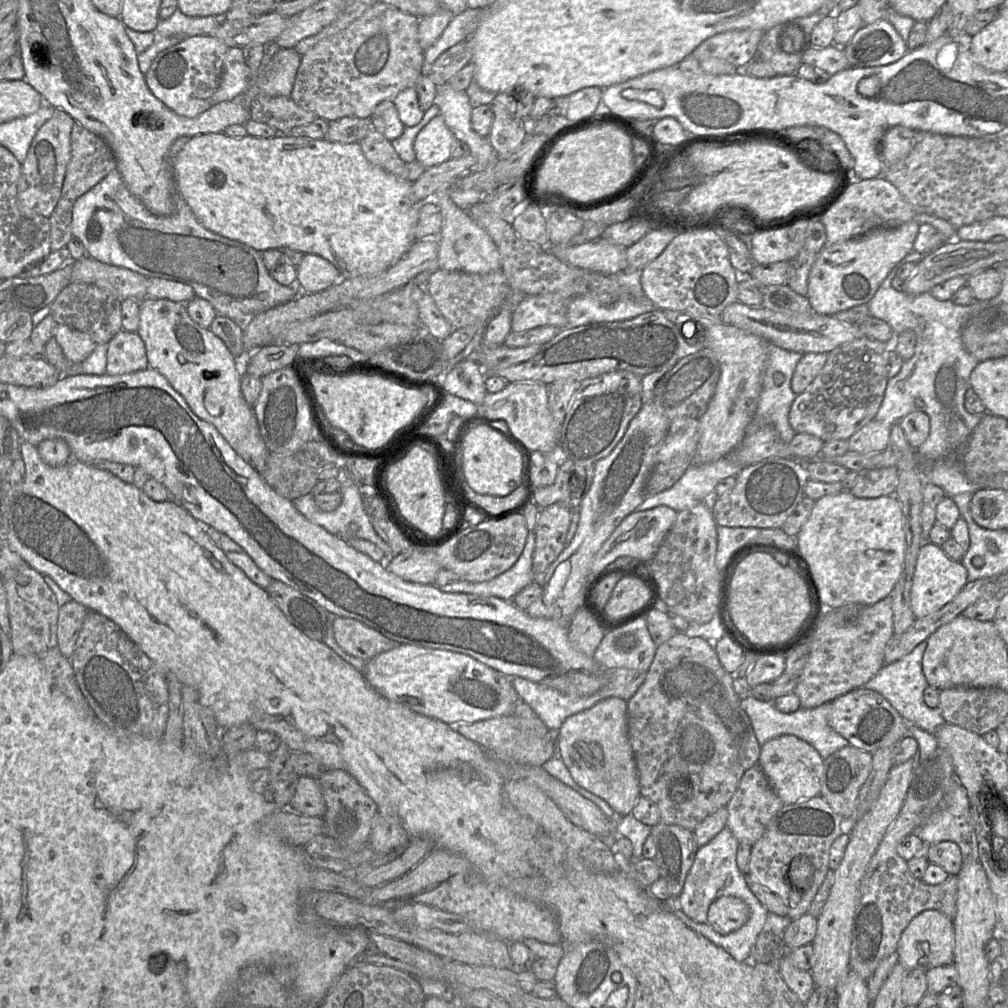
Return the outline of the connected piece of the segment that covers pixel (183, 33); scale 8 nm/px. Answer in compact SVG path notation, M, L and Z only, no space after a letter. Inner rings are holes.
M179 8L167 19L160 20L155 29L158 36L192 37L209 35L210 32L225 22L226 15L191 17L185 15Z

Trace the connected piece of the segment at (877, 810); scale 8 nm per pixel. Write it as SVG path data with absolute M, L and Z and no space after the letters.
M912 759L902 764L893 765L879 797L870 810L854 823L846 825L845 830L848 830L849 842L840 865L834 871L834 882L828 899L818 916L817 932L812 942L814 950L812 978L815 986L822 987L828 993L829 1002L836 998L838 983L850 971L852 928L859 901L861 880L876 849L903 806L914 770L915 762Z

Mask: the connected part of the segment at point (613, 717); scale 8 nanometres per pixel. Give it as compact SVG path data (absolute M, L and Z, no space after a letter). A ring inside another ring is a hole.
M609 697L588 710L569 716L556 732L556 743L557 756L579 786L606 801L617 815L631 814L640 797L640 788L635 757L628 738L627 701Z

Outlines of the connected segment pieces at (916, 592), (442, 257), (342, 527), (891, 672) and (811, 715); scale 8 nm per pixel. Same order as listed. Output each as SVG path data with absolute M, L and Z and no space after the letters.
M925 541L919 550L910 590L910 605L916 618L926 617L950 602L968 583L967 570L960 561L950 559L941 546Z
M451 183L441 185L433 195L433 201L441 211L442 226L439 234L438 268L447 271L463 271L487 274L501 270L500 252L488 235L471 218L467 211L461 210L450 197Z
M343 473L343 476L341 477L340 489L336 492L340 492L342 501L340 506L336 510L331 512L323 512L317 508L312 492L295 499L294 501L292 501L292 503L295 509L307 520L309 520L313 524L321 526L329 533L344 540L358 538L372 542L385 553L386 560L387 558L396 556L393 555L389 545L384 540L382 540L382 538L376 533L375 529L373 528L369 520L369 516L365 512L363 495L360 493L357 484L352 479L350 479L350 477L346 476Z
M927 640L919 643L910 653L890 664L885 664L881 670L861 688L870 689L880 693L894 709L902 716L907 724L934 733L945 724L940 709L930 708L926 705L923 694L928 686L922 669L922 659L927 647Z
M749 696L747 699L742 700L741 707L751 721L754 734L760 746L782 735L794 735L813 746L822 759L825 760L834 752L850 745L849 742L828 723L831 702L824 703L812 709L800 708L796 712L788 714L780 712L774 706L773 702L763 702Z

